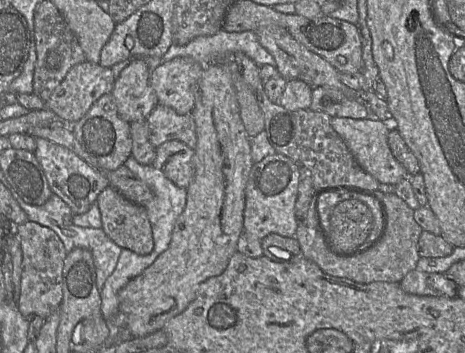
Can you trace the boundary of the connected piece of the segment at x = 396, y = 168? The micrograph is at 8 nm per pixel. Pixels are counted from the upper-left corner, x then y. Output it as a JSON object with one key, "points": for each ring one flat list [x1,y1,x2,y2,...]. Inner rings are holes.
{"points":[[370,115,365,119,347,117,332,117,331,126,352,153,360,167,372,175,379,183,396,185,410,175,406,169,393,156,388,142,388,133,391,123,383,122]]}

